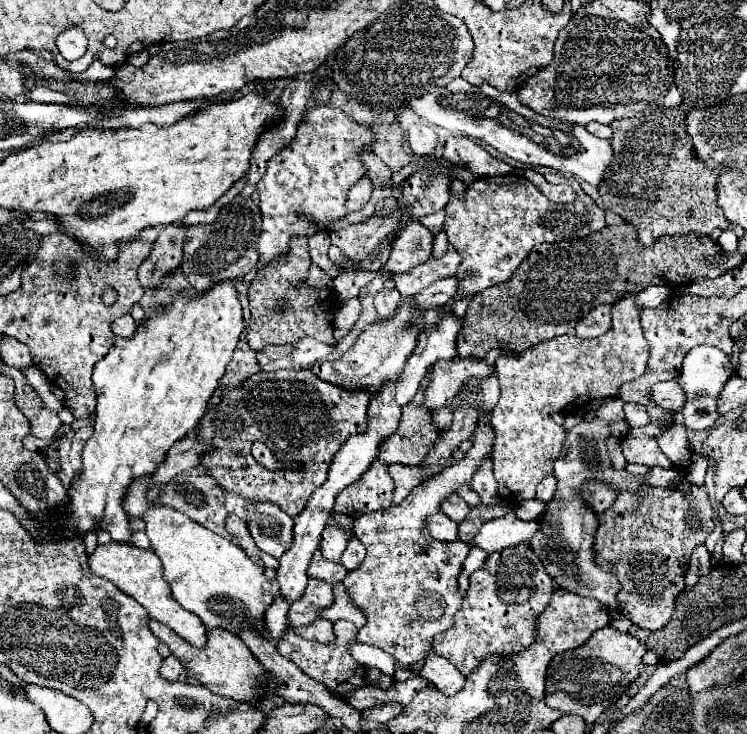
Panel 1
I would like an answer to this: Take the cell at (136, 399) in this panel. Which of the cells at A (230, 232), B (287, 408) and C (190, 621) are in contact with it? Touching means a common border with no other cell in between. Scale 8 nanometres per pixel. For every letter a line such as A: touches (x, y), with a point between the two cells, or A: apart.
A: touches (219, 281)
B: touches (202, 416)
C: touches (121, 542)

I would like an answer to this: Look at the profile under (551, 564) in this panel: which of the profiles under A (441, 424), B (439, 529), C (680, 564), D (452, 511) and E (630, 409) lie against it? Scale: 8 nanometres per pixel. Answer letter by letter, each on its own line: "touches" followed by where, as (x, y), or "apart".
A: apart
B: apart
C: touches (602, 568)
D: apart
E: touches (623, 410)

